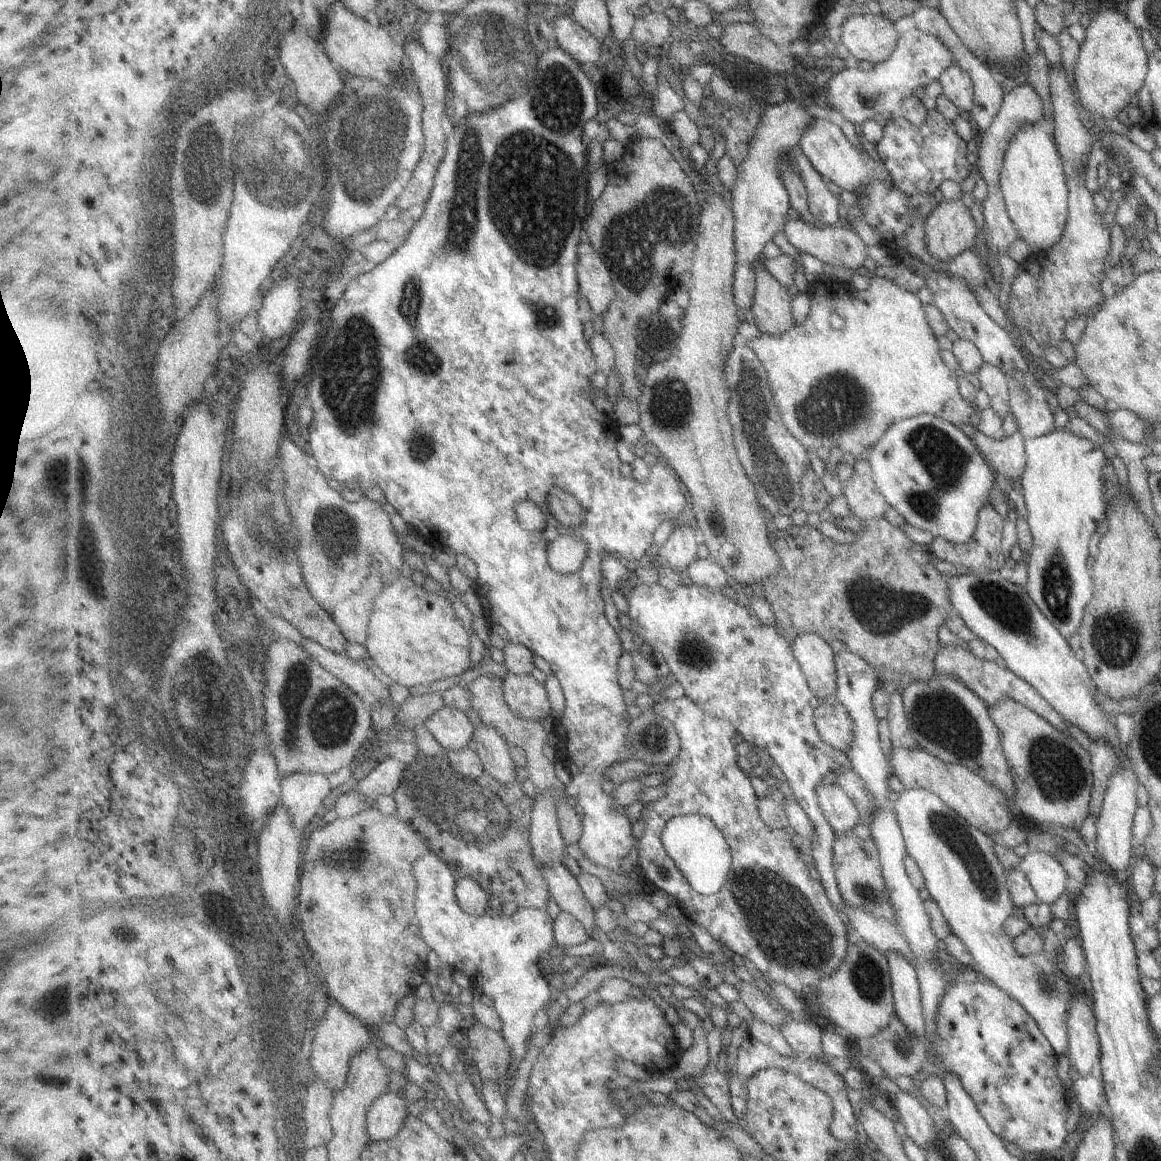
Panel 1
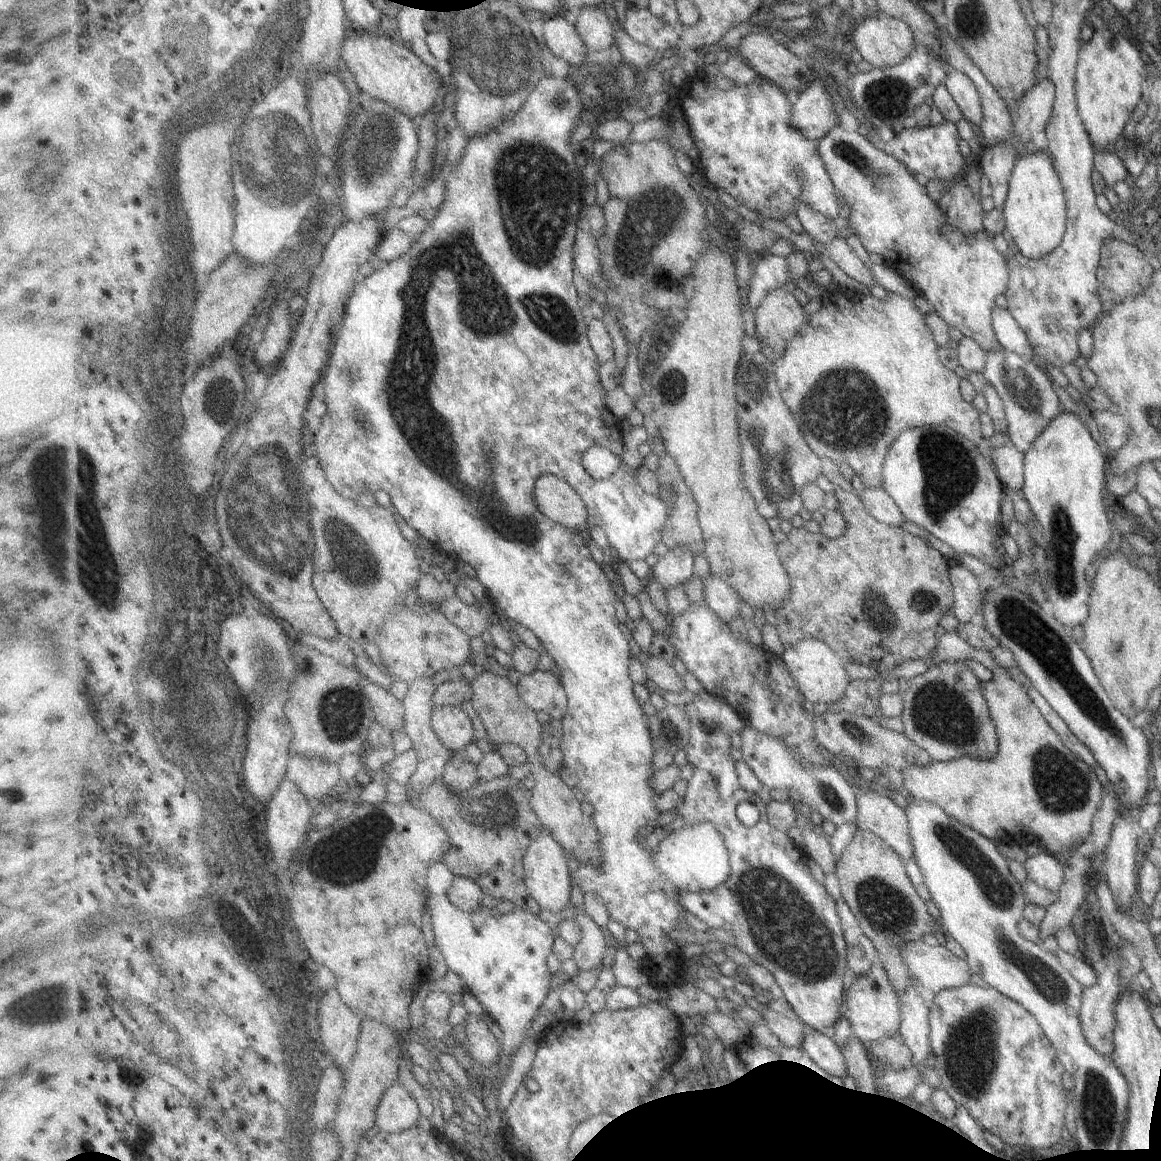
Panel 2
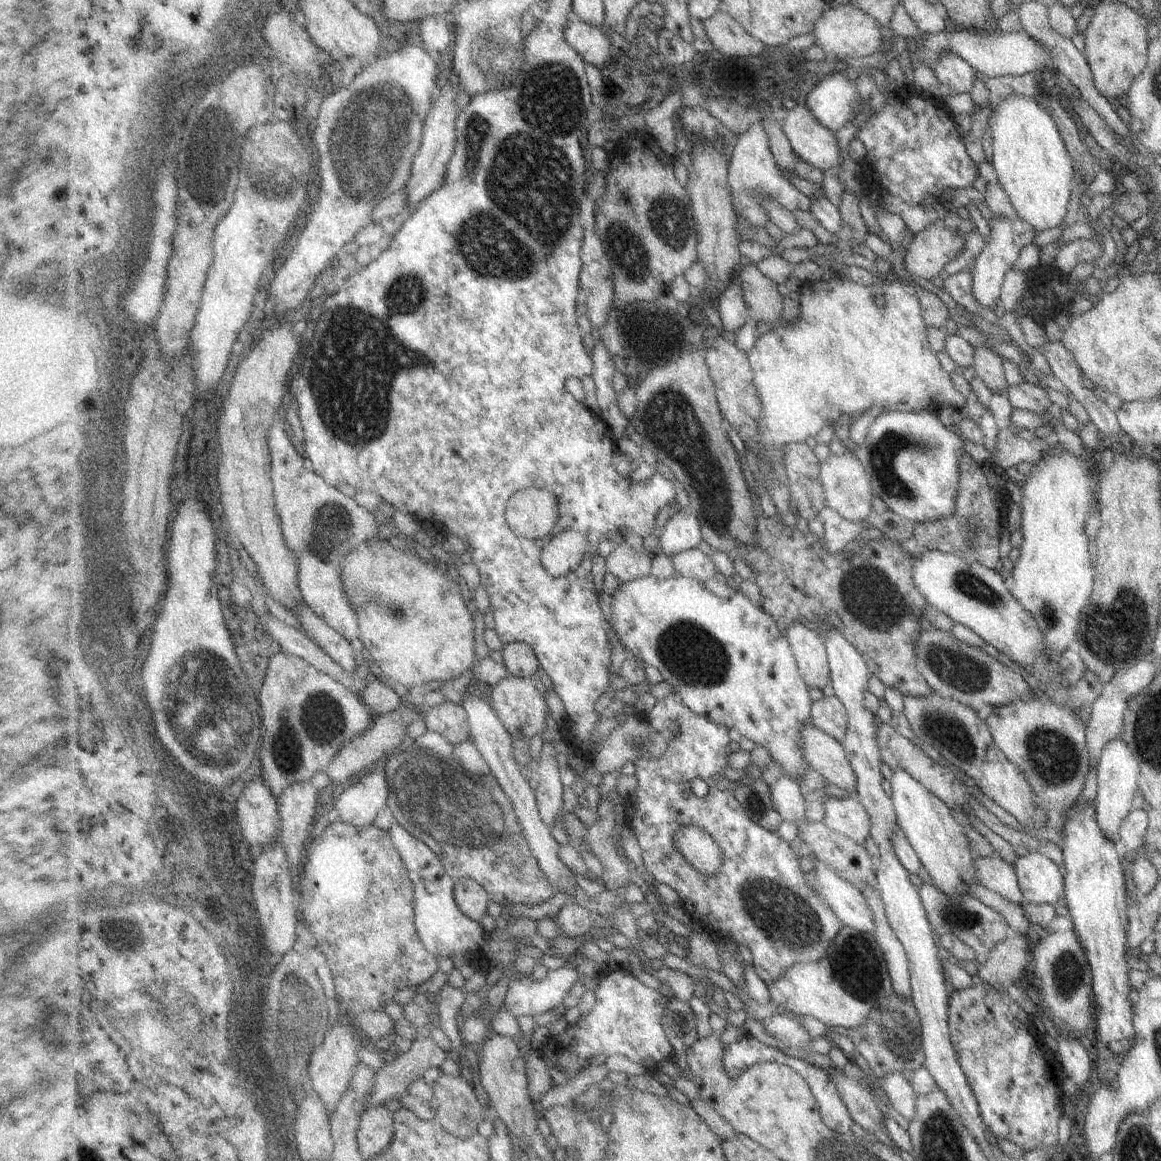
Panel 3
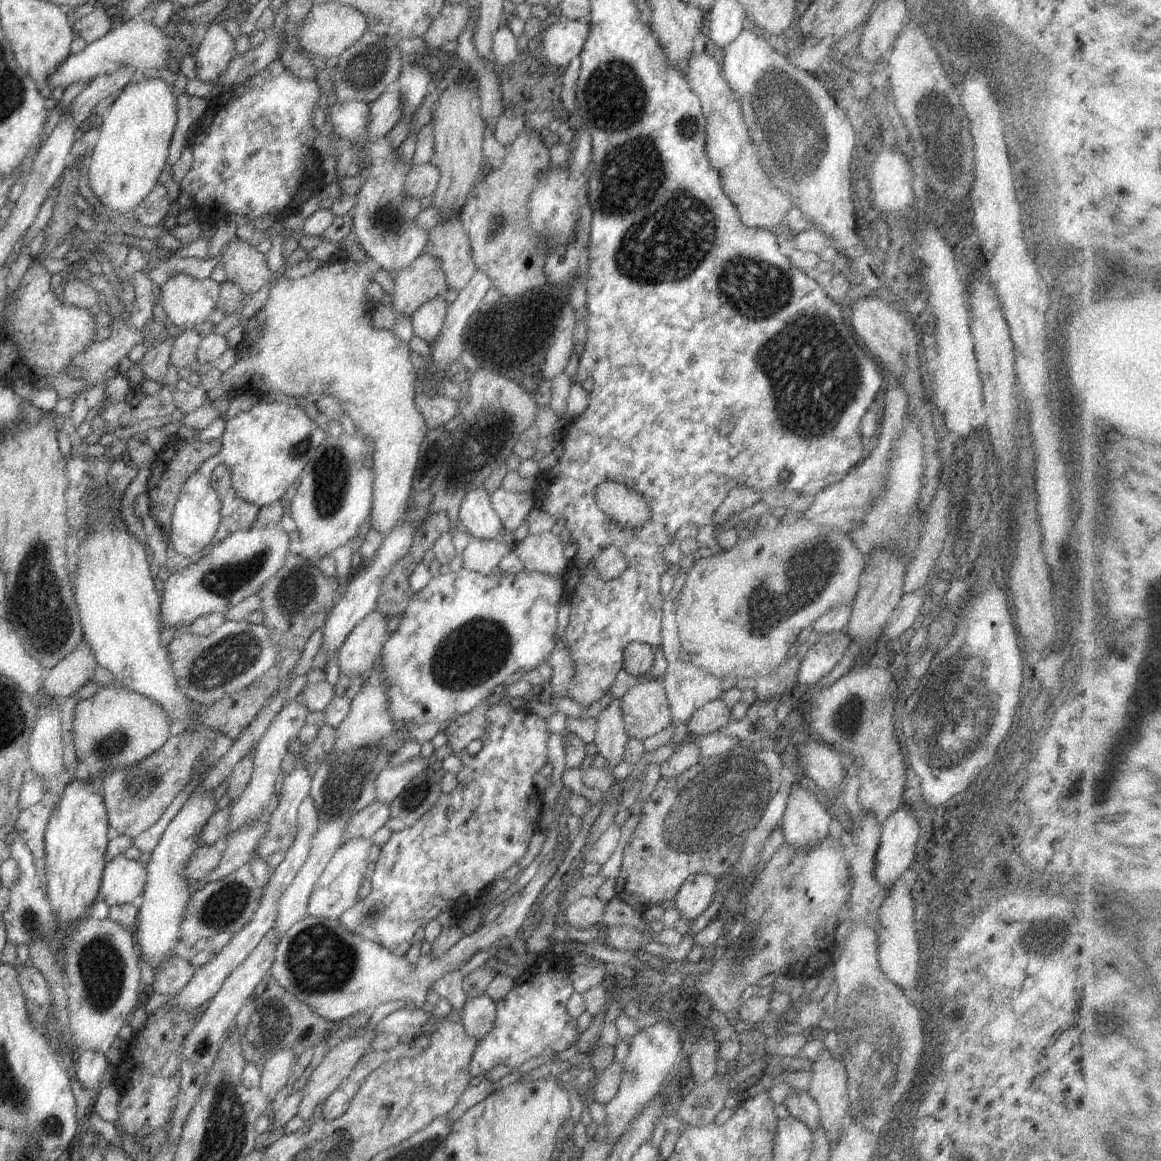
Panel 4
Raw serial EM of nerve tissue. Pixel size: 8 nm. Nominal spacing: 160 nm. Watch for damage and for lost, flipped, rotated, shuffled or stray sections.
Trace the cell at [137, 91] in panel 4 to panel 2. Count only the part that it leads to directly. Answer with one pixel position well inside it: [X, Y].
[1034, 212]

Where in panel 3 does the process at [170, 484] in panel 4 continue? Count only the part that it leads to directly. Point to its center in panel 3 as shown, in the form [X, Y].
[972, 534]

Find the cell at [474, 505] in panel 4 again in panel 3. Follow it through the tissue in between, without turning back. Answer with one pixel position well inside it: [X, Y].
[683, 532]

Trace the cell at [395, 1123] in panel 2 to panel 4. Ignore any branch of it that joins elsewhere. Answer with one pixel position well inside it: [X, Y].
[791, 1143]

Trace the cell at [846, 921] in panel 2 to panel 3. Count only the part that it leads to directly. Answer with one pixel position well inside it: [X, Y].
[729, 660]

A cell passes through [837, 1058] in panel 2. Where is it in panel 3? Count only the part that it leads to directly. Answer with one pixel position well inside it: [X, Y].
[786, 1030]

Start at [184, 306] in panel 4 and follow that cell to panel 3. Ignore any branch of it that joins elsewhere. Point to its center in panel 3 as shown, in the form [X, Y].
[1000, 250]

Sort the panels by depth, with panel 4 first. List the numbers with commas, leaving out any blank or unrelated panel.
4, 3, 1, 2

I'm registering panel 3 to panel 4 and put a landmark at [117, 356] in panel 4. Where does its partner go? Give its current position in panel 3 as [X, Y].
[1043, 356]

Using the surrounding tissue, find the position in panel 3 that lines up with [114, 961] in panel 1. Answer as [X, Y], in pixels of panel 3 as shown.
[114, 961]

